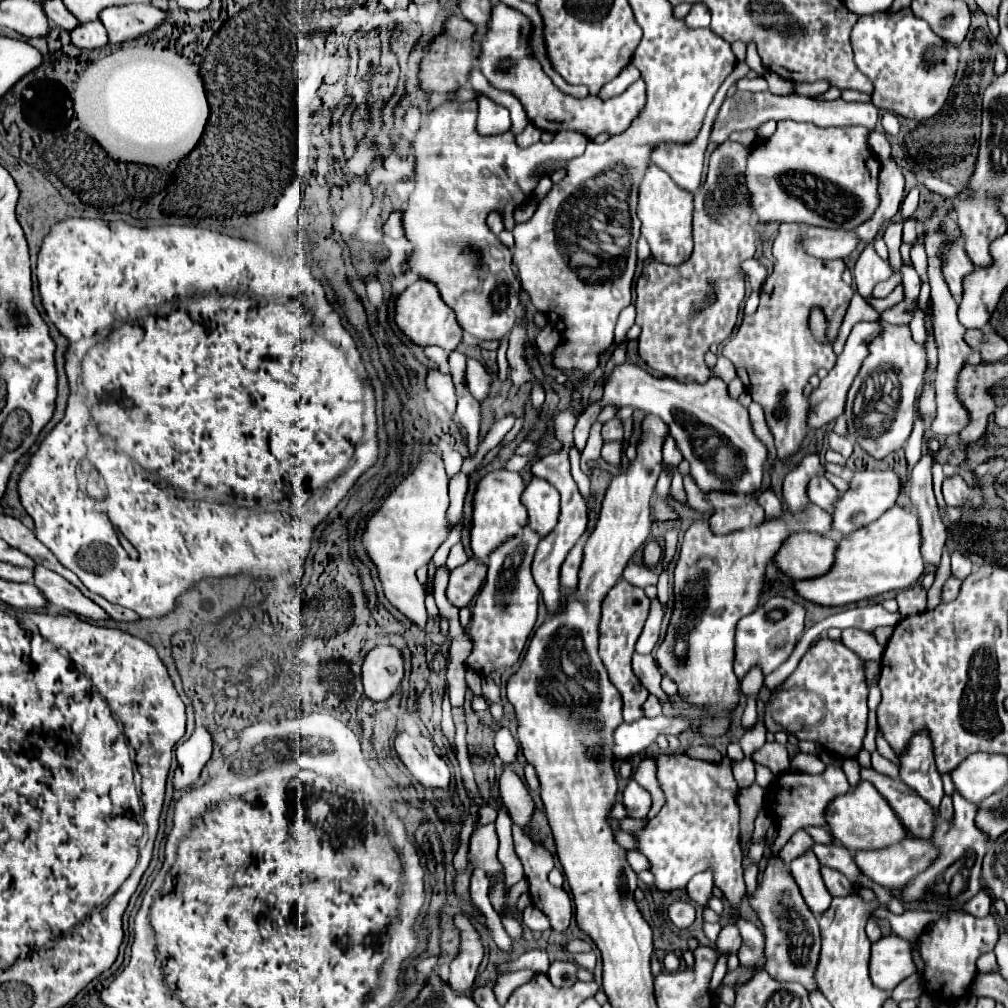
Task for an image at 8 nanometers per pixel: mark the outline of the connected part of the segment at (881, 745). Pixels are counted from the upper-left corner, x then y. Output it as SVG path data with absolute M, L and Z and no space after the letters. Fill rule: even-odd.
M878 729L877 731L877 751L884 757L887 757L890 760L894 760L898 767L900 767L899 761L897 757L895 756L893 749L889 746L888 742L883 738L883 734L881 734L881 731Z

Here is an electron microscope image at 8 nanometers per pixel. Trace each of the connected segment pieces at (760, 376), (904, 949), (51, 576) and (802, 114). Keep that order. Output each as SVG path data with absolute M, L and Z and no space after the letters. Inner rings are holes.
M781 224L779 234L773 242L775 268L767 276L761 288L761 302L755 314L745 316L735 336L727 340L721 354L729 358L741 378L745 390L751 394L753 402L761 404L765 410L765 422L775 438L777 456L783 460L799 450L803 436L807 434L807 410L809 400L803 388L819 368L830 371L835 366L837 356L831 350L831 342L847 312L849 300L853 296L851 286L843 282L845 264L843 260L819 260L807 256L797 248L799 224ZM813 304L821 304L827 312L829 324L829 344L819 344L807 328L807 312Z
M891 934L871 946L869 976L875 986L891 992L901 980L905 980L913 972L915 966L907 940Z
M35 566L33 574L35 574L35 586L41 590L41 594L45 596L45 600L49 604L53 604L57 608L65 608L83 618L93 618L93 620L109 618L95 602L85 598L79 592L79 588L75 588L63 576L59 576L43 566Z
M735 92L735 96L725 98L713 130L711 130L711 142L713 144L723 144L731 132L741 132L747 128L757 128L767 120L785 120L791 118L795 122L811 122L815 126L853 126L853 124L861 124L869 130L875 130L875 124L879 120L879 110L871 104L871 102L845 102L845 100L833 100L833 102L821 102L821 100L813 100L807 96L777 96L767 92Z

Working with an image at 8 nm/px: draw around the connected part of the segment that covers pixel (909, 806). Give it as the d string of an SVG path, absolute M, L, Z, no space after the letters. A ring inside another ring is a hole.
M861 768L861 780L867 780L877 788L877 792L893 808L909 836L929 840L927 836L931 836L933 832L935 816L931 806L927 806L921 796L915 796L915 792L911 792L911 788L907 788L901 780L883 776L873 768Z

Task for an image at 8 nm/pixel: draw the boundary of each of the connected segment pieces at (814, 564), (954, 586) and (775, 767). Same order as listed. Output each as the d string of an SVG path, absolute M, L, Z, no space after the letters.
M795 532L781 544L773 556L773 564L793 580L815 578L833 564L835 548L837 542L823 534Z
M955 578L947 580L947 582L943 584L943 588L941 588L941 602L953 600L953 598L957 596L957 592L959 592L959 584L961 584L961 580L955 580Z
M776 741L766 742L758 755L762 755L762 765L768 767L776 776L790 770L790 759L785 745Z

